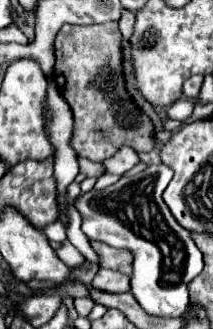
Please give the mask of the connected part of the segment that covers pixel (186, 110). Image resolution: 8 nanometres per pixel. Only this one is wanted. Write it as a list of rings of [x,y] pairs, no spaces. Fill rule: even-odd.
[[[183,98],[183,100],[177,100],[177,102],[169,108],[167,116],[173,118],[173,120],[181,120],[181,122],[183,122],[183,120],[187,120],[187,118],[193,114],[193,108],[195,108],[195,102]]]

